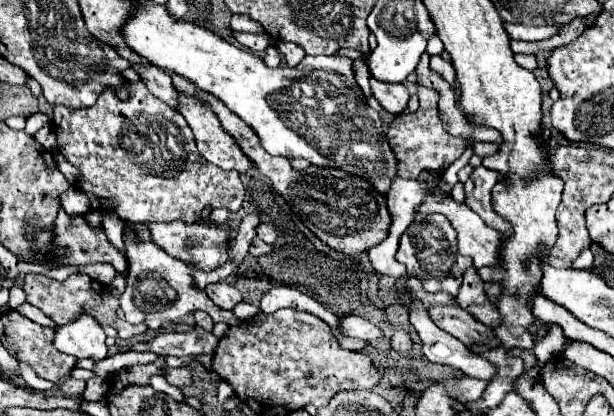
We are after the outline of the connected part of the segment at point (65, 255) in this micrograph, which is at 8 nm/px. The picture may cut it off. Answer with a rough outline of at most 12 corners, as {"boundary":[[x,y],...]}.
{"boundary":[[85,214],[55,220],[57,262],[109,262],[117,276],[109,290],[125,290],[125,254],[93,230]]}

